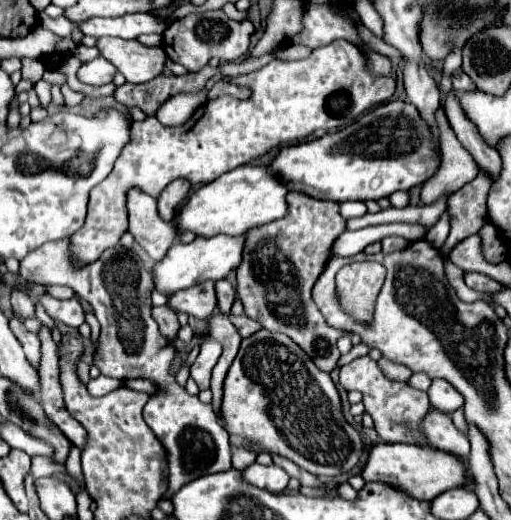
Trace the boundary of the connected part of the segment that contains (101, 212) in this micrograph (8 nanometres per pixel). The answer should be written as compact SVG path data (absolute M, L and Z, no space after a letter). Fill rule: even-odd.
M334 40L320 46L304 60L272 60L252 74L228 80L250 86L252 98L242 102L224 94L208 100L182 126L162 126L156 116L132 124L132 142L122 150L112 174L92 188L86 224L72 236L72 254L80 264L94 262L128 232L126 194L130 188L158 198L176 178L186 178L190 184L208 184L216 176L268 154L276 146L306 140L318 128L332 130L348 126L362 112L388 102L396 88L392 76L368 72L366 56L348 40Z

